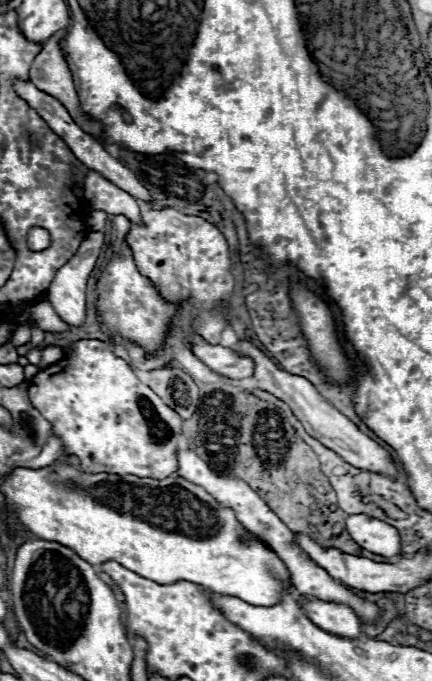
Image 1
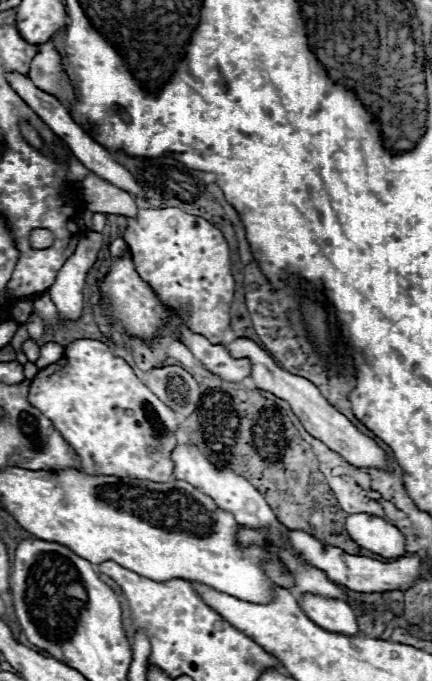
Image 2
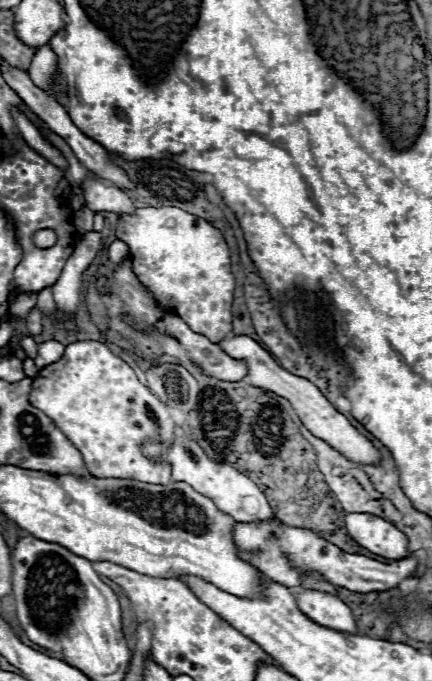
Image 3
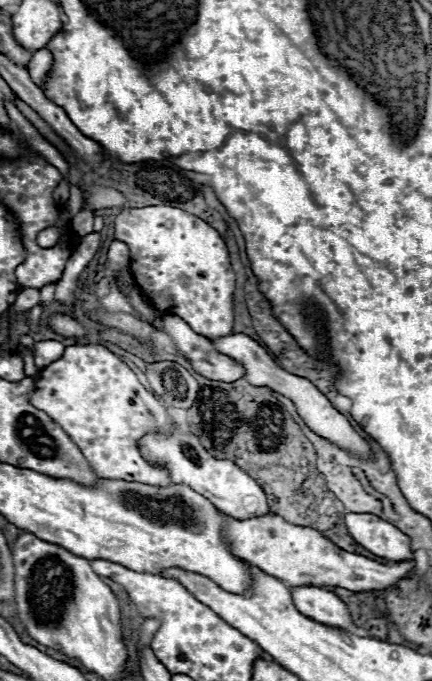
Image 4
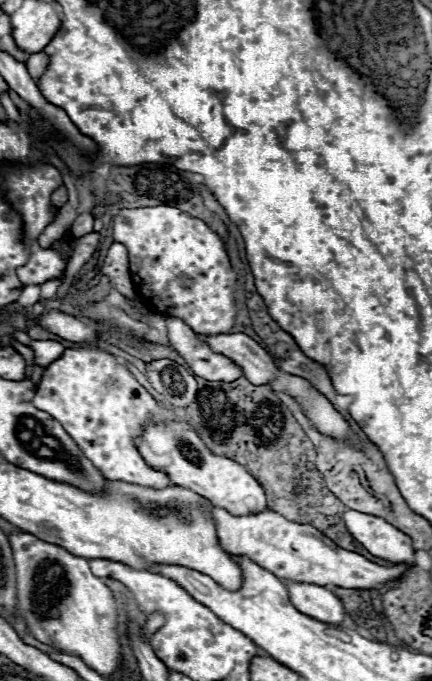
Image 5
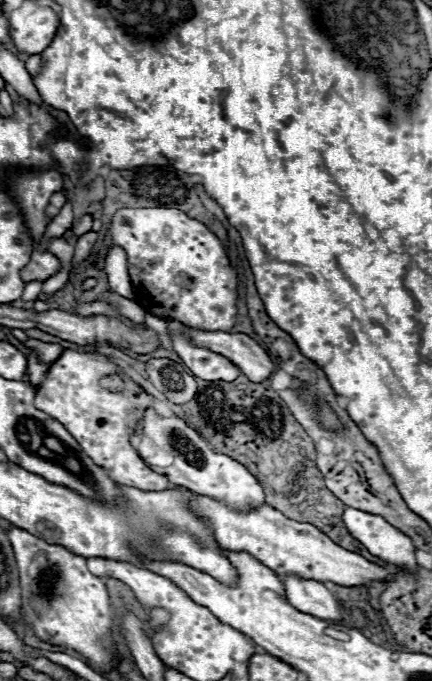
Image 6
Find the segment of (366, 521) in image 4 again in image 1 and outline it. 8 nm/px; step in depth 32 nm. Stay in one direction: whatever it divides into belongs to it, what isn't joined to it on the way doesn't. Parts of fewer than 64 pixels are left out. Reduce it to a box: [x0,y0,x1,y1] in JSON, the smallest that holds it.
[346,514,402,558]

